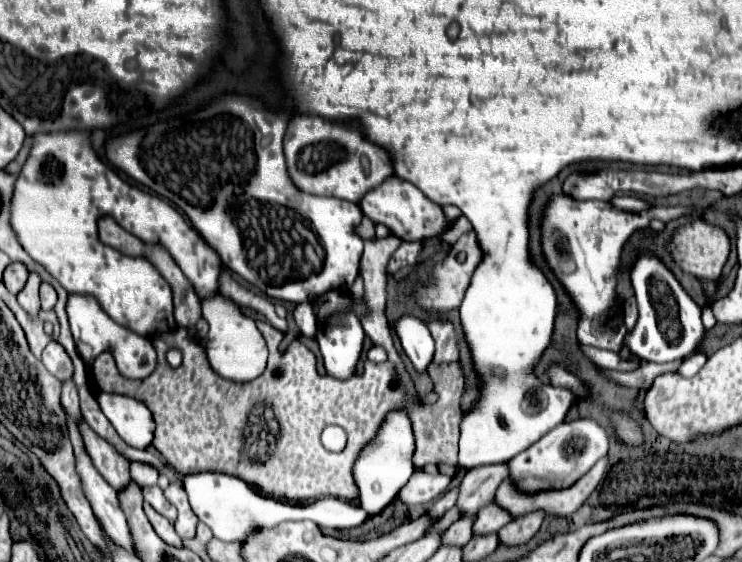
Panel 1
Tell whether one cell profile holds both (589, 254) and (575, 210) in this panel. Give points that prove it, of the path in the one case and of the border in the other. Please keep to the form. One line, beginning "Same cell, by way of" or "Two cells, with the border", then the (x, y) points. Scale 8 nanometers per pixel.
Same cell, by way of (581, 228)

